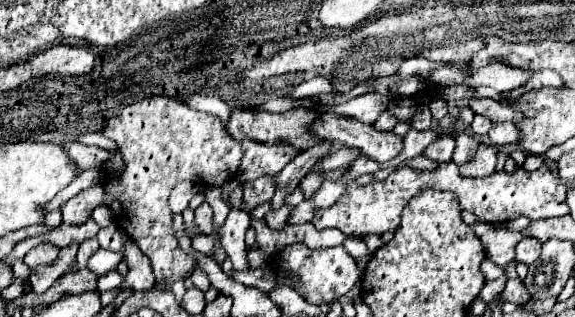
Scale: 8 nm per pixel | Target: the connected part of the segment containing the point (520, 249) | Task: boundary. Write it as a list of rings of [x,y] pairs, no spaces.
[[[525,237],[515,247],[515,259],[519,263],[531,265],[539,259],[539,255],[541,255],[541,241],[537,241],[535,237]]]

